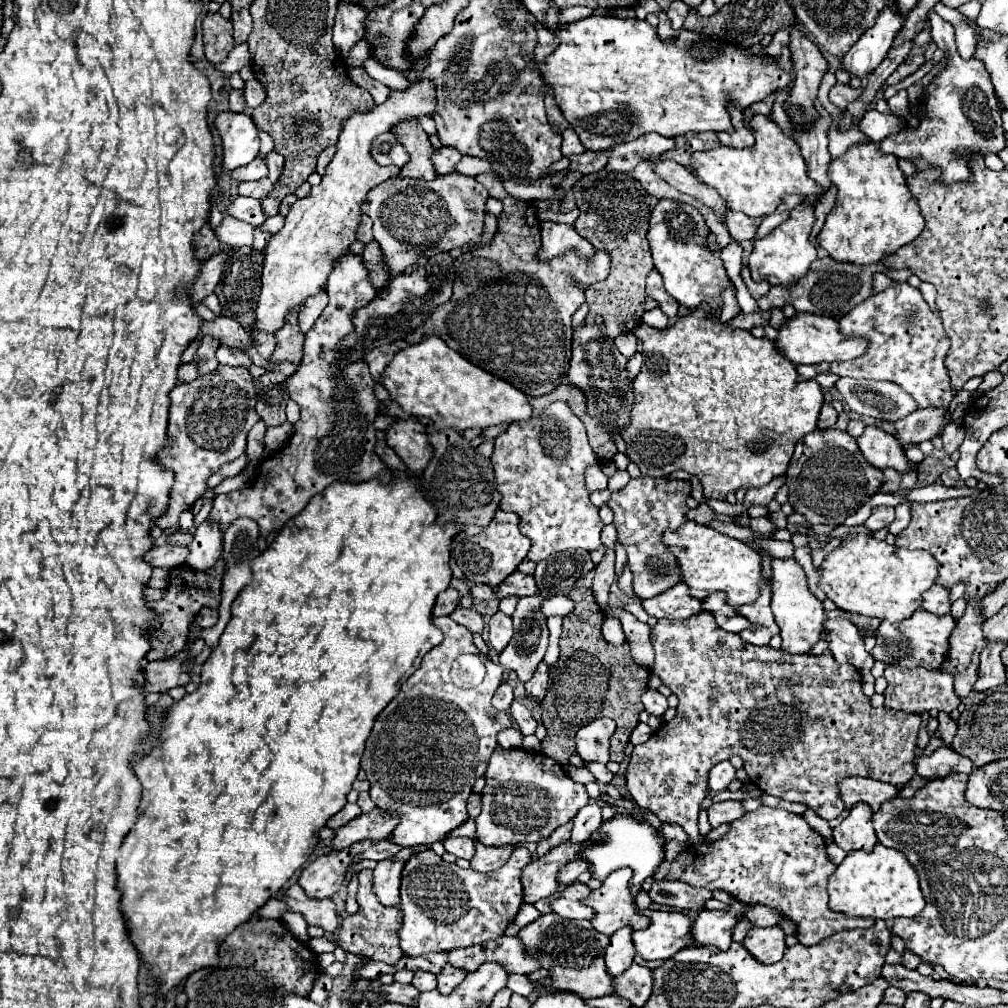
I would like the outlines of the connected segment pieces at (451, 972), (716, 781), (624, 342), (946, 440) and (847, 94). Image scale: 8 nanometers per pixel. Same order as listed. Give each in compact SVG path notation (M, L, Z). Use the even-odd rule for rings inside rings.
M445 965L443 971L437 975L437 981L439 981L437 991L443 993L443 995L449 995L449 993L465 979L465 975L467 975L467 973L465 973L463 969L455 969L455 967L451 967L451 965Z
M729 761L717 763L709 773L709 789L711 791L723 791L727 785L735 779L735 767Z
M633 333L617 335L617 337L613 339L613 343L615 343L615 347L621 351L621 355L623 355L625 359L631 359L631 357L635 355L635 351L637 351L637 337L635 337Z
M951 421L951 423L943 429L941 439L943 439L943 451L951 455L953 451L959 449L959 443L963 443L963 427Z
M835 83L829 91L829 101L839 107L839 109L845 109L849 103L853 103L857 97L861 95L861 89L853 89L849 85L843 85L843 83Z

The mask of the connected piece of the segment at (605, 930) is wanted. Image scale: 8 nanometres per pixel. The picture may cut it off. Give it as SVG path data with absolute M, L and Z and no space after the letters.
M627 867L617 869L583 901L595 911L591 919L595 931L611 937L619 927L631 927L635 931L649 927L649 919L637 915L635 901L629 893L629 879L631 871Z

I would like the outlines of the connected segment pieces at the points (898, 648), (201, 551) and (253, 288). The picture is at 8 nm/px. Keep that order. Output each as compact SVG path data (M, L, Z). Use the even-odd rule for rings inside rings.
M923 609L915 611L907 621L901 621L897 625L883 621L877 629L877 645L871 649L871 657L887 665L897 663L899 667L905 669L913 667L927 667L931 671L941 669L941 663L947 661L947 643L953 629L955 629L955 619L951 617L951 613L933 615Z
M205 519L195 531L193 531L193 541L189 543L189 555L185 563L193 567L195 571L207 571L209 567L215 565L215 561L221 557L221 539L223 533L211 519Z
M233 247L229 251L229 257L225 259L225 269L223 269L221 281L215 287L215 295L219 297L219 303L223 307L223 315L235 319L243 327L255 323L255 303L259 301L259 291L261 291L261 271L263 271L263 251L255 251L253 247Z

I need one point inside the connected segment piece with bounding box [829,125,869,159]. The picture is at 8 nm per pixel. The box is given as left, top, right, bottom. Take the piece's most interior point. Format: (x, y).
(838, 142)

